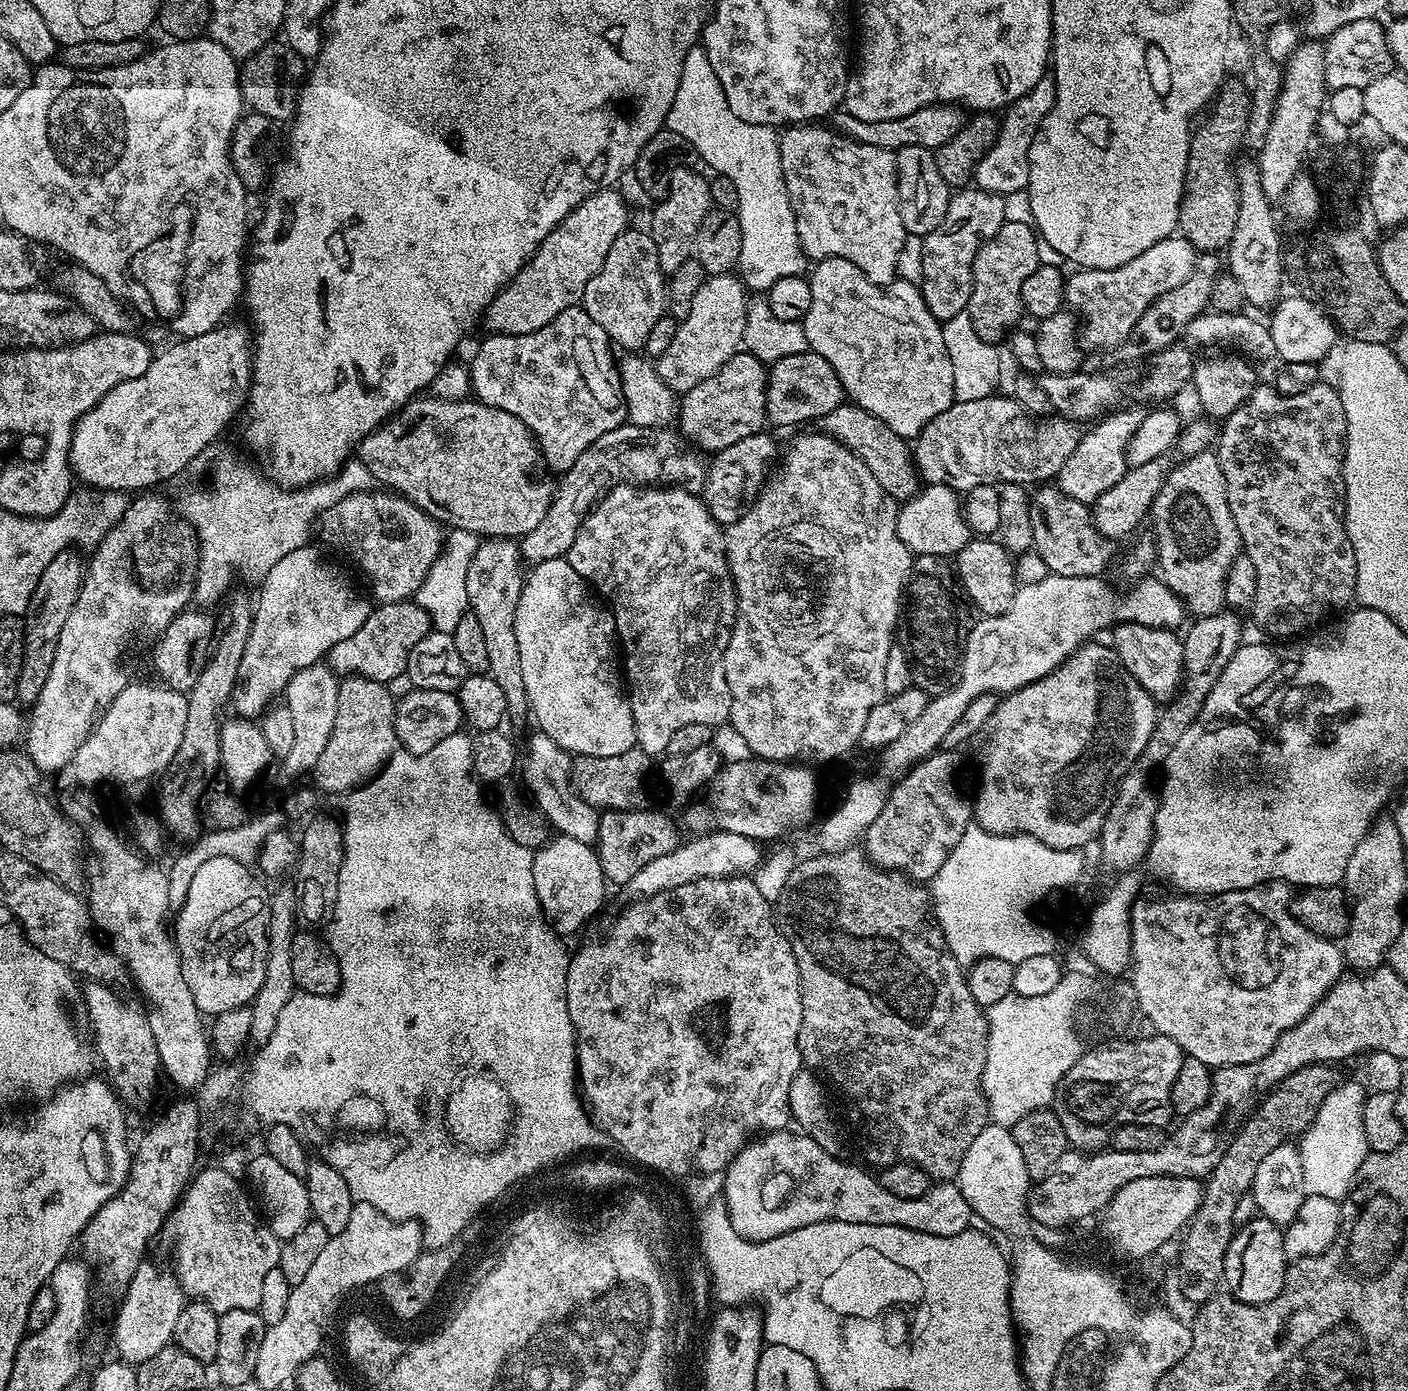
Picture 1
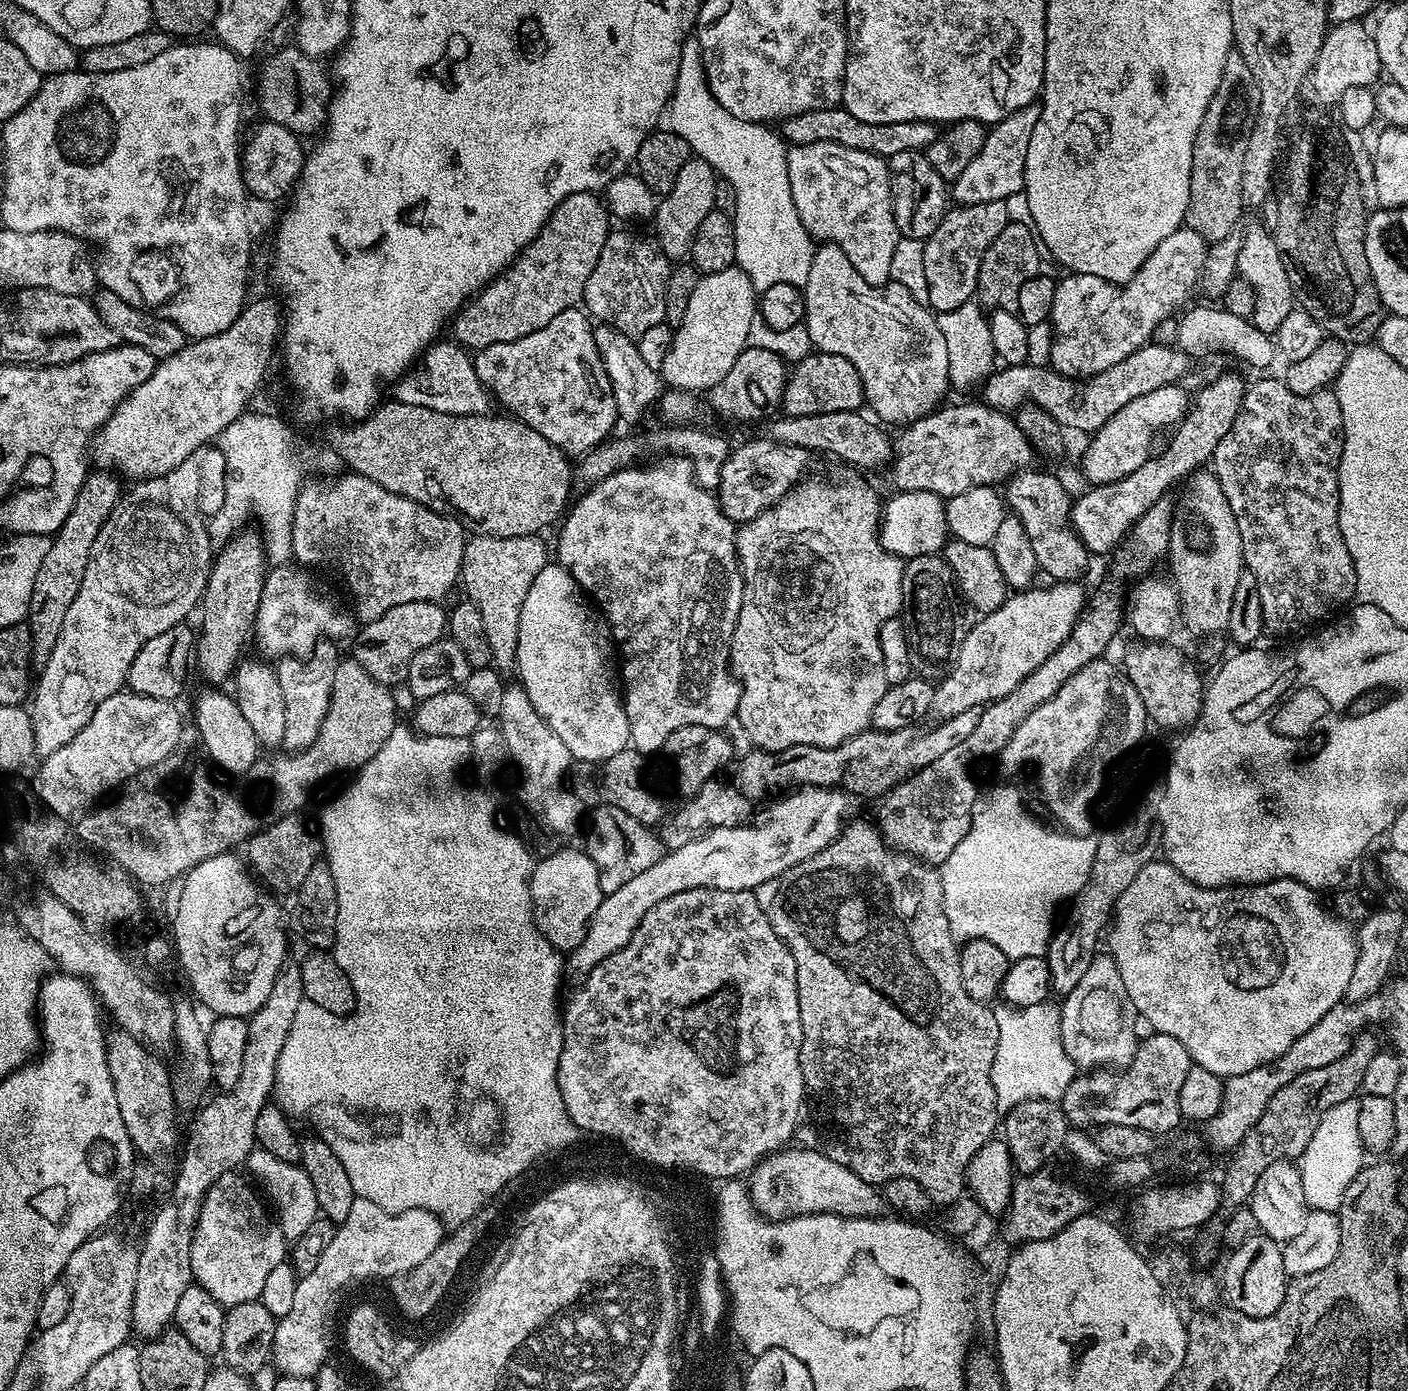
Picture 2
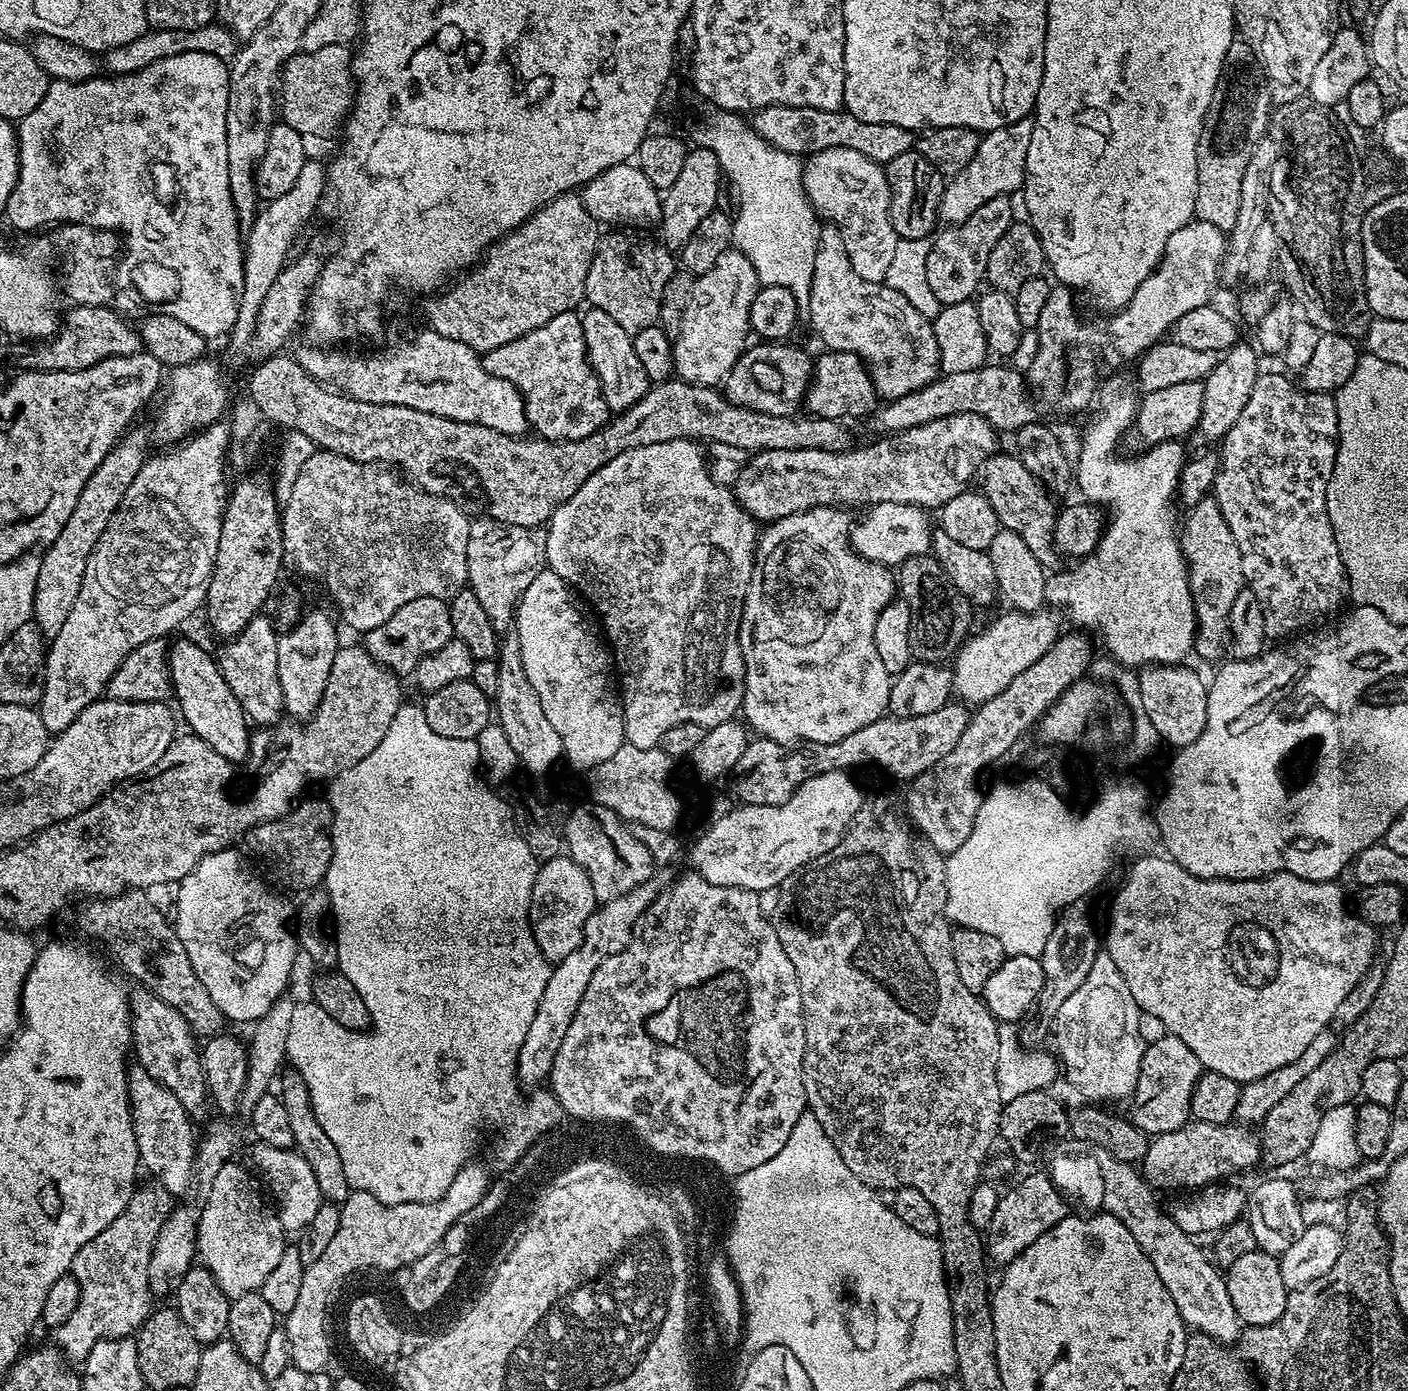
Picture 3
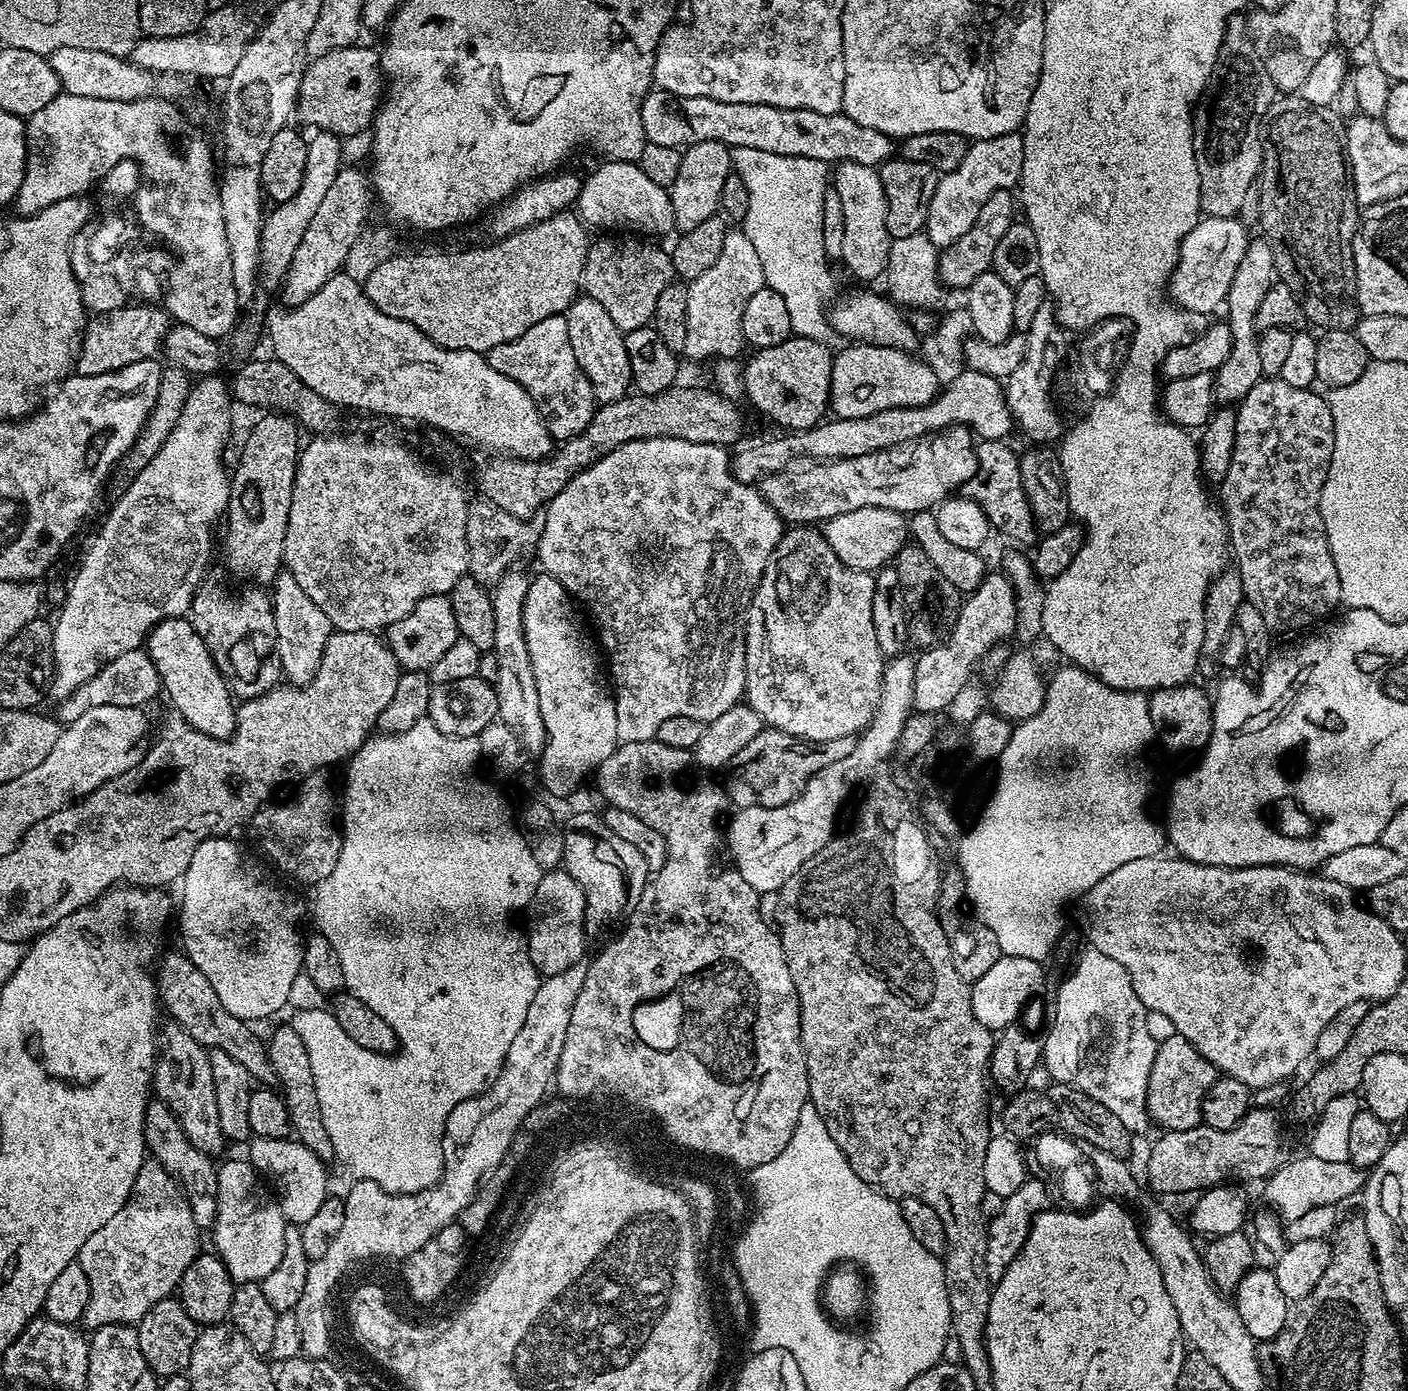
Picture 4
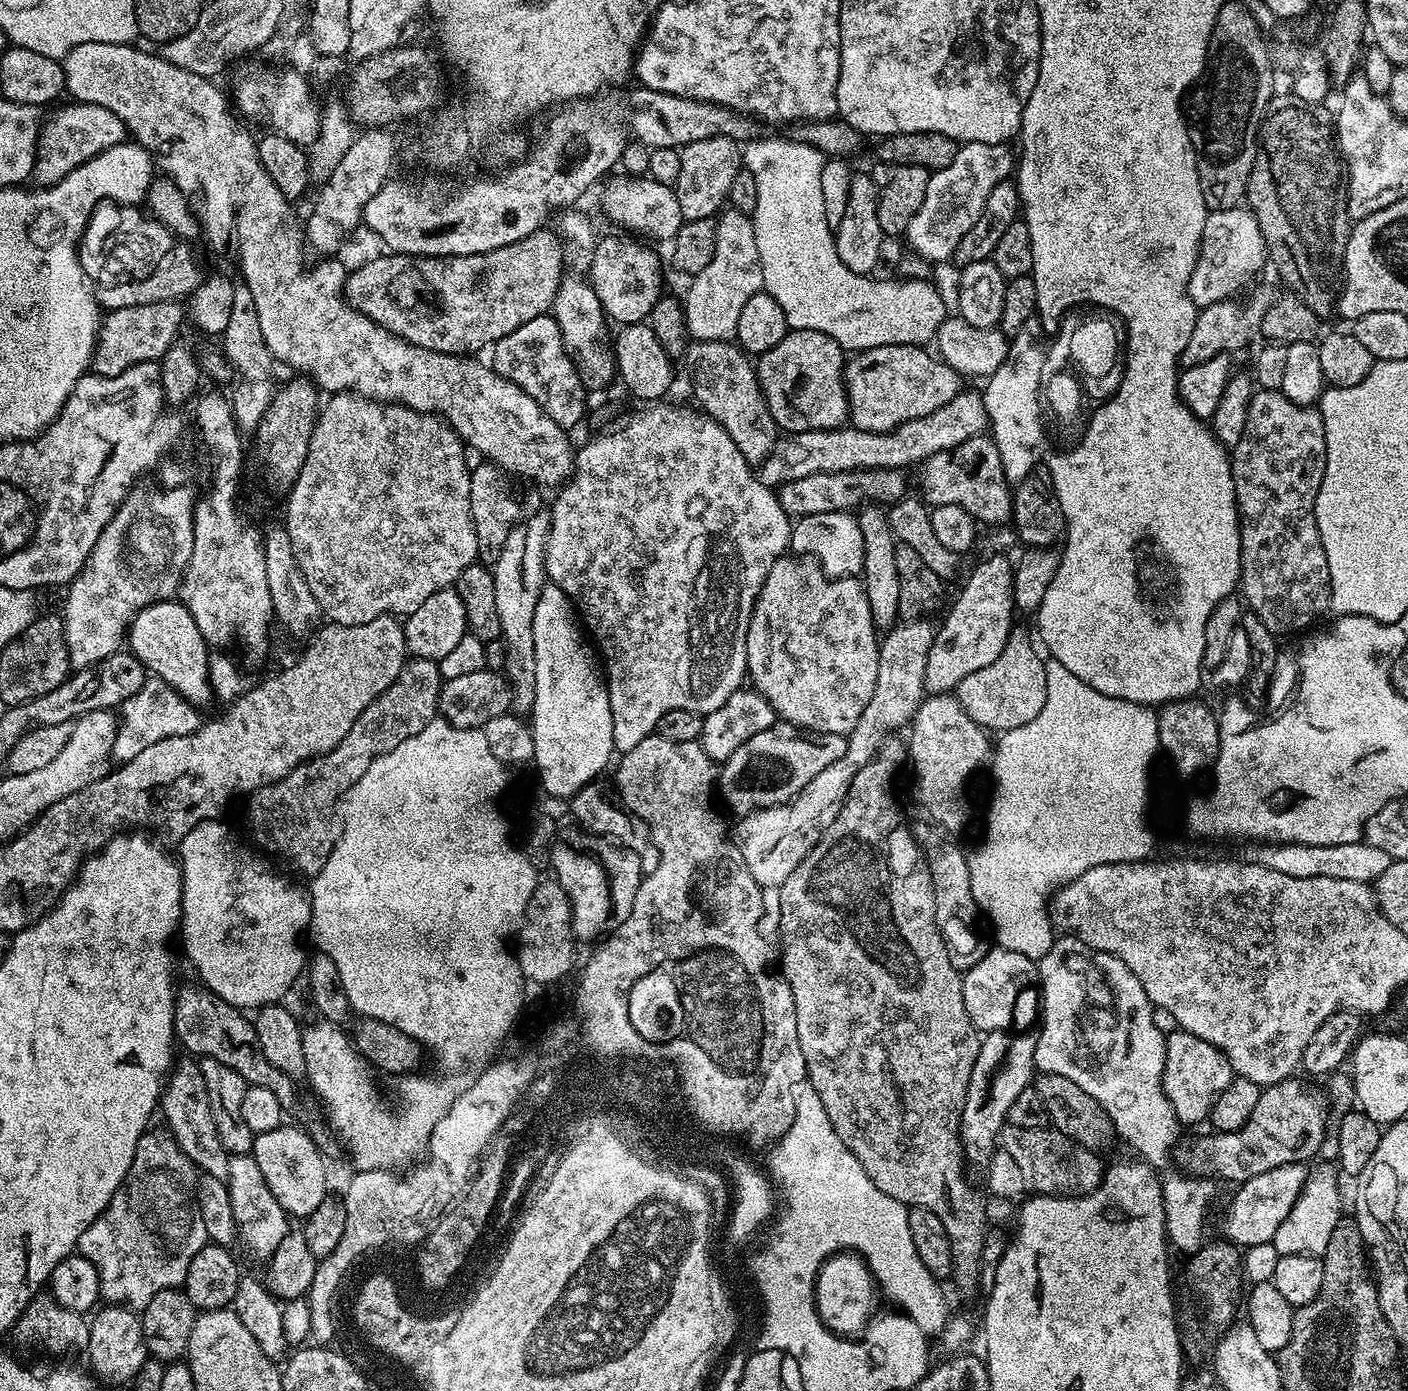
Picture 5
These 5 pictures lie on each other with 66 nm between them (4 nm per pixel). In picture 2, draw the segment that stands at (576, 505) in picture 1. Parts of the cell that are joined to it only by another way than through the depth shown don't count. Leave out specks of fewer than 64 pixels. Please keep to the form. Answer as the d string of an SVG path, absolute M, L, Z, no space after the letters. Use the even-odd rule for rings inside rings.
M659 426L653 432L640 432L637 436L620 436L609 438L595 448L588 449L579 457L574 468L574 476L584 486L597 484L598 481L606 479L614 474L619 468L627 468L643 461L645 458L660 458L671 453L674 456L681 456L692 463L692 473L696 475L696 481L703 488L709 490L719 489L722 466L726 462L730 451L730 444L727 444L716 432L707 432L701 426Z

